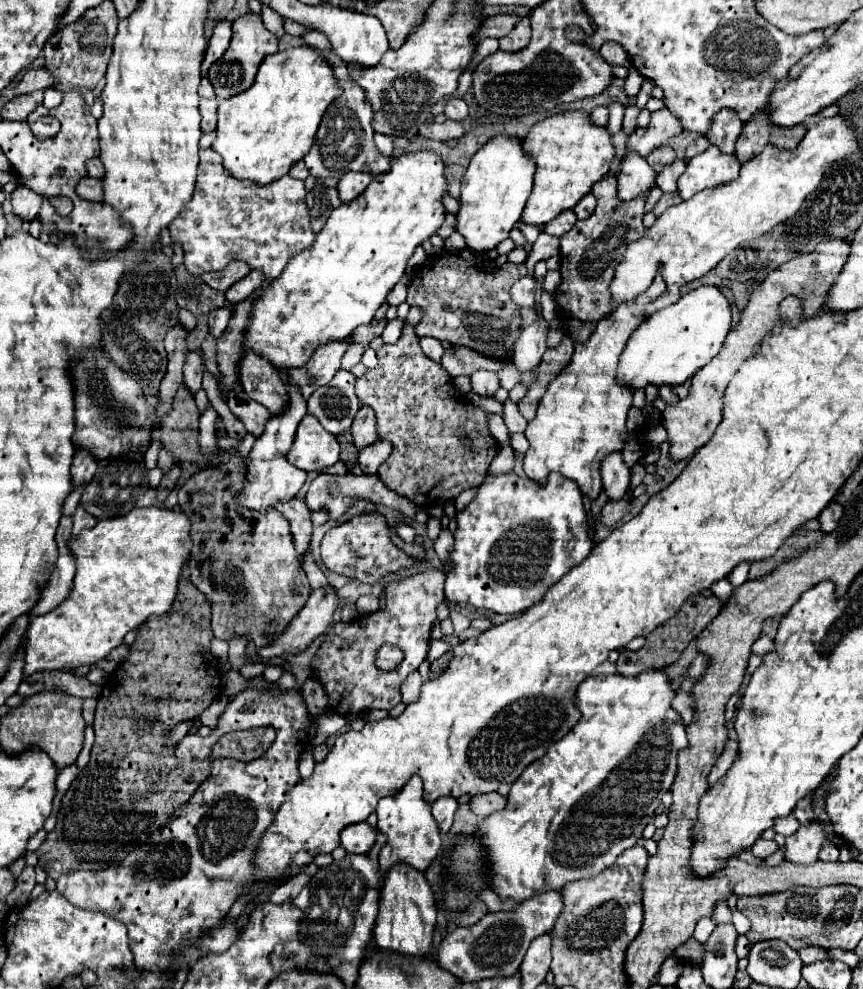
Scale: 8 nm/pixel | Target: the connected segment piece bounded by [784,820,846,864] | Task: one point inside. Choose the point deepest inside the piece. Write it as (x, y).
(803, 847)

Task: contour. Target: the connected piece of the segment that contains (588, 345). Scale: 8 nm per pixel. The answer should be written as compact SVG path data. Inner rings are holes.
M658 274L652 282L652 286L636 296L636 300L628 300L628 302L620 302L616 306L616 310L612 314L608 314L606 318L598 320L594 326L594 334L590 334L584 342L576 342L574 344L574 356L572 362L550 382L546 394L540 400L536 418L528 422L528 428L524 432L524 436L530 442L530 448L524 456L524 472L528 478L536 480L536 482L544 482L548 472L560 472L566 478L572 478L578 482L582 494L588 494L592 500L600 494L602 490L602 478L600 478L600 462L606 454L622 450L624 442L626 442L626 414L628 408L632 406L632 394L634 390L620 384L616 378L616 368L620 362L620 356L626 348L626 342L630 338L630 334L644 322L644 310L650 302L654 302L662 292L666 290L666 282L662 278L662 274Z

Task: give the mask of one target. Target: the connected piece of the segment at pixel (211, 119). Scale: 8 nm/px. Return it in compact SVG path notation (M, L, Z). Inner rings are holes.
M200 100L200 114L202 114L202 132L212 132L216 130L216 108L220 100Z

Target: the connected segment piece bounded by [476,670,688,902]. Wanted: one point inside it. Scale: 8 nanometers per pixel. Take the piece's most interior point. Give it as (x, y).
(570, 815)

